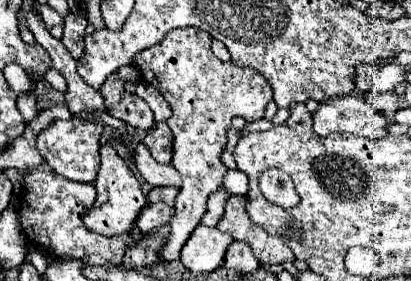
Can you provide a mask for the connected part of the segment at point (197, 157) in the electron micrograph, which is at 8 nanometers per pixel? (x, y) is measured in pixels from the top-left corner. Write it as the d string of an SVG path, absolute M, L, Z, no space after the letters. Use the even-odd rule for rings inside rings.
M194 26L174 28L162 42L142 50L134 58L134 66L140 70L142 80L160 90L172 108L172 116L166 120L174 134L172 166L182 174L182 190L176 196L170 236L160 252L162 264L180 258L182 246L206 212L208 196L222 184L228 168L220 162L220 152L226 146L226 132L232 118L242 116L246 122L258 120L264 116L266 104L272 100L272 86L260 72L218 60L210 50L210 40L208 32Z

